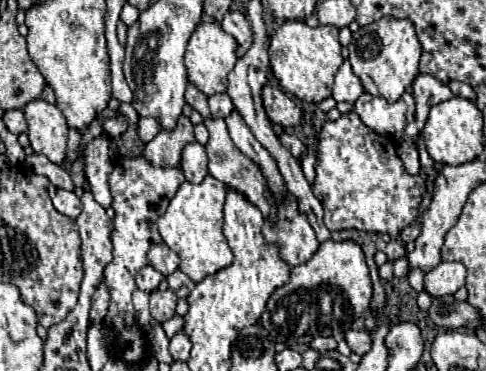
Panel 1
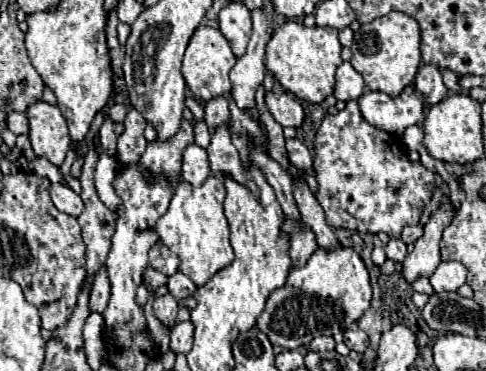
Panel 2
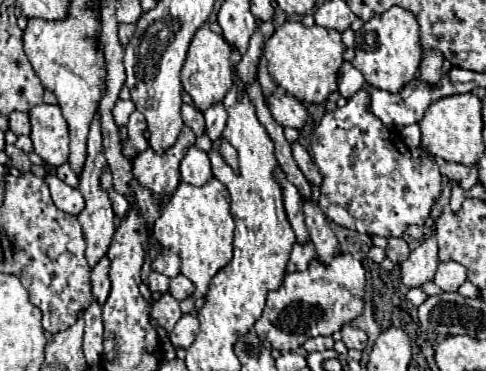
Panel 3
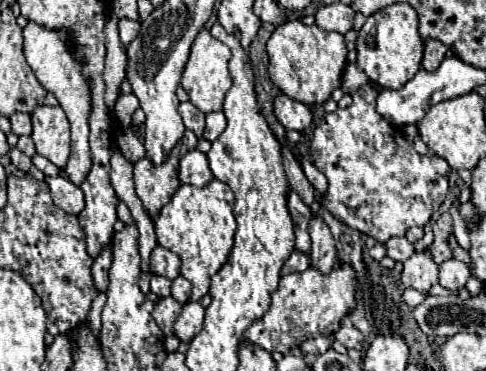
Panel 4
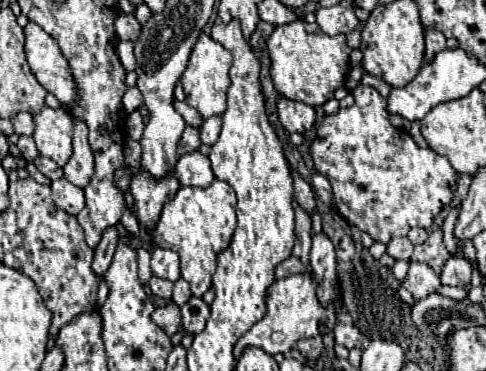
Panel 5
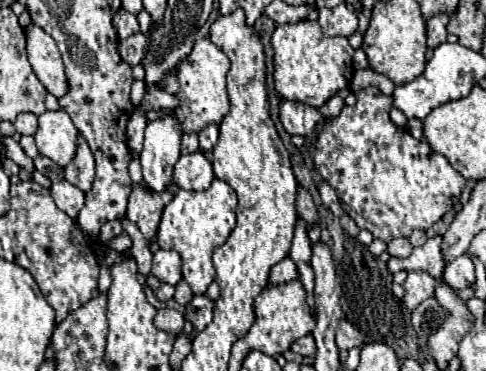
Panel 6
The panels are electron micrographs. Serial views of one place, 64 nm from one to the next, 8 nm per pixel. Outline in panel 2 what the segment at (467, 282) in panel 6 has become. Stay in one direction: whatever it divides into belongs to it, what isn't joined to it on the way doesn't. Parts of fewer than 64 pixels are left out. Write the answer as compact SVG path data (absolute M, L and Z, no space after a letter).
M442 262L430 276L430 284L438 294L458 290L464 282L466 282L466 268L460 262Z

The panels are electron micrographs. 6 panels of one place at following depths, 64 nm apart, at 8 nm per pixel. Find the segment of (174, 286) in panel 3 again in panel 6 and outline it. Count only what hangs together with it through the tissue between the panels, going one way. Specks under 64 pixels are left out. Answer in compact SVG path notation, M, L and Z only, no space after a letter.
M180 280L178 284L176 284L176 294L174 294L174 300L180 304L180 306L186 306L190 300L192 300L192 290L190 290L190 286L184 282L184 280Z

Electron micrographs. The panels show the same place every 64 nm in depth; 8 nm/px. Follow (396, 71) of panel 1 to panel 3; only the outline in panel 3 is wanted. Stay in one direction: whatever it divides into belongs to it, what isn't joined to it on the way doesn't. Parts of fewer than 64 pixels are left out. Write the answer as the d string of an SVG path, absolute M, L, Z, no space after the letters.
M392 6L390 10L372 16L358 32L356 32L356 58L354 68L358 68L366 82L374 88L400 92L404 84L408 84L420 66L422 46L420 46L420 28L410 10L400 6Z

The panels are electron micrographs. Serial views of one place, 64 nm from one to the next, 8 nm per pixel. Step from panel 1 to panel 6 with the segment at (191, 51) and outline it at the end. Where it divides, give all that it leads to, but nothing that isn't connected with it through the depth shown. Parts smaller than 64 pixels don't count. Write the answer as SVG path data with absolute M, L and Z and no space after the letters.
M198 38L192 52L178 62L176 76L180 90L176 94L178 108L172 110L172 116L180 122L182 134L198 134L208 124L220 124L220 120L230 112L228 94L226 94L226 74L230 70L230 60L216 48L210 40Z

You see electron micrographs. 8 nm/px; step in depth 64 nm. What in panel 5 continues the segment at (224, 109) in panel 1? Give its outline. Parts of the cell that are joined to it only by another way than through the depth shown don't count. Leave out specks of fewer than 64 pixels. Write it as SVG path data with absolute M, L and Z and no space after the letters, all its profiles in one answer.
M218 116L208 118L208 120L200 126L200 140L202 140L202 144L212 146L212 144L218 140L218 136L220 136L220 128L222 128L222 120L220 120Z

